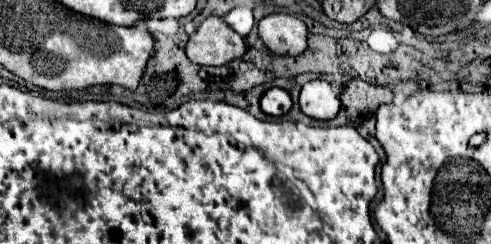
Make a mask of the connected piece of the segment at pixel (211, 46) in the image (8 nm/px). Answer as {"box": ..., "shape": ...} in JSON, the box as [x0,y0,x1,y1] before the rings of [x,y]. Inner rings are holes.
{"box":[186,16,246,66],"shape":[[[218,16],[206,18],[186,44],[186,56],[200,66],[224,66],[244,54],[246,40]]]}

